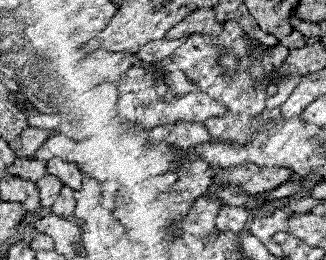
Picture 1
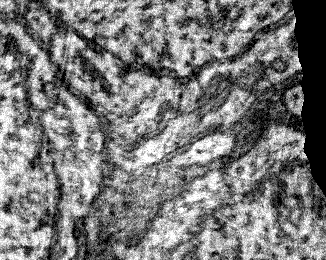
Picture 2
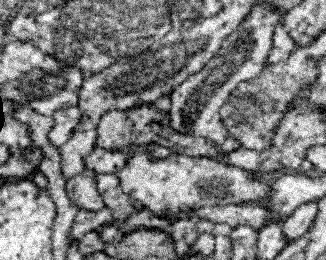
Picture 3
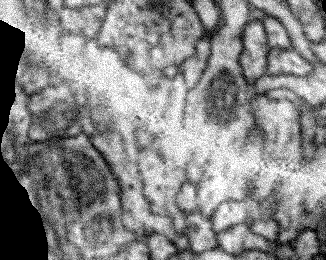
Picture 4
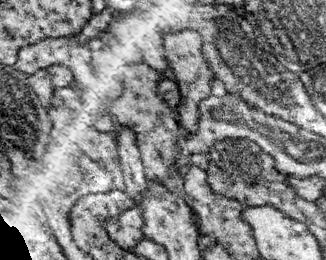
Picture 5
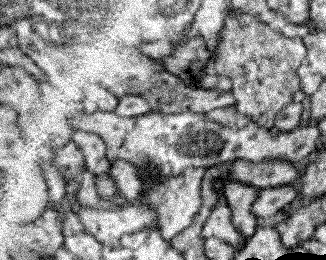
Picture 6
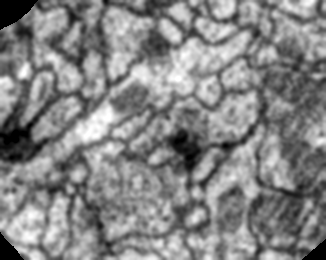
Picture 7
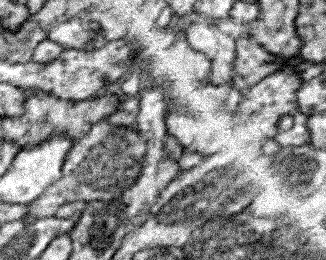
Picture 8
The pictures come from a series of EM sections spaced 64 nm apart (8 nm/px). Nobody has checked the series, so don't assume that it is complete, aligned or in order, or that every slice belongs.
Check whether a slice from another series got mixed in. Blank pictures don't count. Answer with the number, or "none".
2

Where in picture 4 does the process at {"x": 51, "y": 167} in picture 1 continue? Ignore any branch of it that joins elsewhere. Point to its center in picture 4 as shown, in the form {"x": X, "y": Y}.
{"x": 247, "y": 212}

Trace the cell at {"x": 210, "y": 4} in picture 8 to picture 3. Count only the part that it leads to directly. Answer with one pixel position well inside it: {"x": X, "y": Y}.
{"x": 111, "y": 234}

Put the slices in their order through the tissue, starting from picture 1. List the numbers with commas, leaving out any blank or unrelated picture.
1, 7, 6, 4, 3, 5, 8

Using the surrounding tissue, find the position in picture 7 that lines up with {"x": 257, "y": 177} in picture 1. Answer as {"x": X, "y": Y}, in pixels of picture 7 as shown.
{"x": 43, "y": 130}

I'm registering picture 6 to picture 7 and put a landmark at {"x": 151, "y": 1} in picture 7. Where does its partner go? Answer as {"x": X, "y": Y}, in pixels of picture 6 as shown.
{"x": 133, "y": 222}

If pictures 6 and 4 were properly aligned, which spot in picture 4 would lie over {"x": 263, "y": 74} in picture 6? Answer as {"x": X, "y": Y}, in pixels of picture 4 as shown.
{"x": 161, "y": 24}

